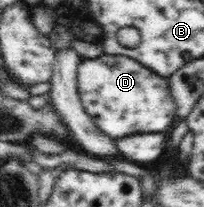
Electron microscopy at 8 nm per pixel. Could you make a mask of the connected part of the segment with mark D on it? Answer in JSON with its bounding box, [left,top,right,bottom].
[77,54,177,140]

